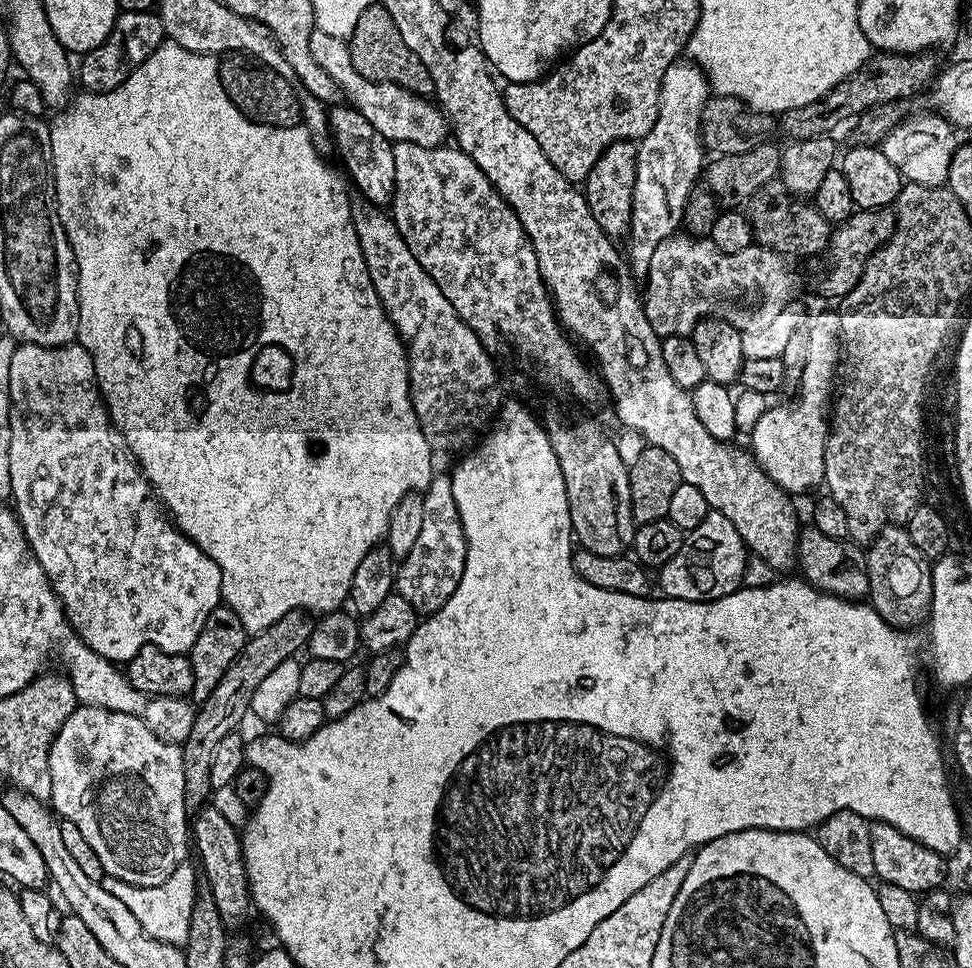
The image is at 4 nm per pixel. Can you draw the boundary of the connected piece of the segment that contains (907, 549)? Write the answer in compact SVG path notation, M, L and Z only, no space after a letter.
M889 526L881 530L867 545L868 596L876 612L887 624L901 630L923 625L932 606L932 569L929 557L923 556L910 542L907 527Z

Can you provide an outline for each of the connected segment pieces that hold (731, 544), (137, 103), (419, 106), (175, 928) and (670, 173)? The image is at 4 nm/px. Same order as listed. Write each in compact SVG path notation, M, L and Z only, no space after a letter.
M710 510L702 526L694 526L694 530L685 535L682 550L659 569L658 588L670 600L717 600L741 587L745 559L744 543L730 518Z
M165 42L165 43L163 43L163 44L160 44L160 45L159 45L159 46L158 46L158 50L154 50L154 54L150 54L150 58L146 58L146 62L142 62L142 63L141 63L141 64L140 64L140 65L138 65L138 66L137 66L137 67L136 67L136 68L133 68L133 69L132 69L132 71L131 71L131 72L129 72L129 73L128 73L128 77L127 77L127 78L126 78L126 82L122 82L122 86L118 86L118 87L117 87L117 88L115 88L115 89L114 89L114 90L110 90L110 91L109 91L109 92L85 92L85 91L81 91L81 92L80 92L80 93L79 93L79 95L80 95L80 96L78 96L78 94L76 94L76 95L73 95L73 96L72 96L72 97L71 97L71 103L70 103L70 104L69 104L69 105L68 105L68 107L67 107L67 108L66 108L66 109L64 109L64 110L63 110L63 111L57 111L57 112L56 112L56 113L55 113L55 115L53 115L53 116L52 116L52 118L53 118L53 120L50 120L50 150L51 150L51 151L52 151L52 176L53 176L53 177L54 177L54 178L55 178L55 179L56 179L56 209L57 209L57 210L58 210L58 214L59 214L59 215L60 215L60 221L61 221L61 222L62 222L62 226L63 226L63 227L64 227L64 233L66 233L66 234L67 234L67 236L68 236L68 241L69 241L69 242L70 242L70 246L71 246L71 247L72 247L72 253L73 253L73 254L74 254L74 258L75 258L75 259L76 259L76 293L77 293L77 294L78 294L78 306L79 306L79 307L80 307L80 317L79 317L79 318L78 318L78 330L77 330L77 331L76 331L76 340L77 340L77 341L78 341L78 342L79 342L79 344L80 344L80 345L82 345L82 347L83 347L83 348L84 348L84 349L85 349L85 350L86 350L86 351L88 351L88 352L89 352L89 353L90 353L90 354L91 354L91 356L92 356L92 357L93 357L93 358L94 358L94 370L95 370L95 371L96 371L96 381L97 381L97 382L98 382L98 386L99 386L99 387L100 387L100 393L101 393L101 394L102 394L102 395L103 395L103 396L104 396L104 405L106 405L106 407L108 407L108 418L109 418L109 420L111 420L111 421L112 421L112 424L113 424L113 426L115 426L115 428L116 428L116 430L117 430L117 432L119 432L119 433L120 433L120 436L121 436L121 437L122 437L122 439L124 439L124 444L125 444L125 446L126 446L126 447L127 447L127 448L128 448L128 450L129 450L129 452L131 452L131 454L132 454L132 456L133 456L133 457L134 457L134 458L135 458L135 460L136 460L136 462L137 462L137 464L139 464L139 466L140 466L140 470L141 470L141 472L143 472L143 473L144 473L144 477L146 477L146 479L147 479L147 480L148 480L148 482L149 482L149 485L150 485L150 488L151 488L151 491L152 491L152 492L153 492L153 493L154 493L154 495L155 495L155 497L156 497L156 499L157 499L157 500L159 500L159 501L160 501L160 503L161 503L161 505L162 505L162 507L163 507L163 509L164 509L164 511L165 511L165 512L167 512L167 513L168 513L168 515L169 515L169 517L170 517L170 519L171 519L171 521L172 521L172 523L173 523L173 524L175 524L175 525L176 525L176 527L177 527L177 528L179 528L179 529L180 529L180 531L181 531L181 532L183 532L183 533L184 533L184 535L186 535L186 536L189 536L189 537L190 537L190 538L191 538L191 540L193 540L193 541L194 541L194 543L195 543L195 544L196 544L196 545L198 545L198 547L200 547L200 549L201 549L201 550L203 550L203 552L205 552L205 554L207 554L207 555L208 555L208 557L209 557L209 558L211 558L211 559L212 559L212 561L214 561L214 562L215 562L215 563L216 563L216 565L218 565L218 567L220 567L220 572L221 572L221 574L222 574L222 575L224 575L224 577L223 577L223 578L222 578L222 586L221 586L221 587L220 587L220 595L221 595L221 597L222 597L222 600L223 600L223 603L224 603L224 604L225 604L225 605L226 605L226 606L227 606L227 607L228 607L228 608L229 608L229 609L230 609L230 610L234 610L234 614L238 614L238 618L242 618L242 626L243 626L243 627L244 627L244 631L245 631L245 633L248 633L248 634L251 634L251 633L254 633L254 632L261 632L261 631L262 631L262 630L266 630L266 626L274 626L274 622L278 622L278 618L282 618L282 617L283 617L283 616L285 616L285 615L286 615L286 614L290 614L290 613L291 613L291 612L299 612L299 611L301 611L301 610L303 610L303 611L305 611L305 612L307 612L307 613L309 613L309 614L323 614L323 613L326 613L326 612L334 612L334 611L337 611L337 609L339 609L339 608L340 608L340 607L341 607L341 605L343 605L343 604L344 604L344 603L345 603L345 601L347 601L347 598L348 598L348 591L349 591L349 590L350 590L350 581L352 581L352 579L353 579L353 578L354 578L354 570L358 570L358 562L362 562L362 558L366 558L366 554L367 554L367 553L368 553L368 552L369 552L369 551L370 551L370 549L372 549L372 548L374 548L374 547L377 547L377 545L379 545L379 544L380 544L380 543L381 543L381 541L383 541L383 540L384 540L384 539L385 539L385 537L387 537L387 535L388 535L388 523L389 523L389 522L390 522L390 514L394 514L394 506L398 506L398 502L402 502L402 498L406 498L406 497L407 497L407 496L408 496L408 495L409 495L409 494L420 494L420 493L423 493L423 491L424 491L424 489L425 489L425 488L427 488L427 486L428 486L428 484L429 484L429 482L430 482L430 481L431 481L431 480L432 480L432 478L433 478L433 475L434 475L434 469L432 469L432 459L434 459L434 453L433 453L433 451L432 451L432 447L431 447L431 446L429 446L429 444L428 444L428 443L427 443L427 442L426 442L426 434L422 434L422 426L421 426L421 425L420 425L420 423L419 423L419 422L418 422L418 418L417 418L417 417L416 417L416 415L415 415L415 414L414 414L414 406L413 406L413 405L412 405L412 399L411 399L411 398L410 398L410 390L409 390L409 389L408 389L408 350L407 350L407 348L405 348L405 346L404 346L404 342L403 342L403 340L401 340L401 338L400 338L400 336L399 336L399 335L398 335L398 333L396 333L396 327L395 327L395 326L394 326L394 325L393 325L393 324L392 324L392 323L390 323L390 322L389 322L389 321L388 321L388 315L386 315L386 313L385 313L385 312L384 312L384 307L383 307L383 306L382 306L382 302L381 302L381 301L380 301L380 299L379 299L379 298L378 298L378 294L377 294L377 293L376 293L376 291L375 291L375 290L374 290L374 286L373 286L373 285L372 285L372 279L371 279L371 278L370 278L370 274L369 274L369 273L368 273L368 267L367 267L367 266L366 266L366 262L365 262L365 261L364 261L364 255L363 255L363 254L362 254L362 246L361 246L361 245L360 245L360 243L359 243L359 242L358 242L358 234L357 234L357 233L356 233L356 231L355 231L355 230L354 230L354 229L352 229L352 206L353 206L353 203L354 203L354 200L353 200L353 197L352 197L352 198L350 198L350 197L348 197L348 188L349 188L349 185L348 185L348 184L347 184L347 183L346 183L346 180L345 180L345 177L344 177L344 176L343 176L343 175L341 175L341 176L342 176L342 177L340 177L340 176L339 176L339 174L338 174L338 173L336 173L336 172L335 172L335 170L334 170L334 169L332 169L332 168L327 168L327 166L326 166L326 165L324 165L324 164L323 164L323 162L322 162L322 161L320 161L320 156L319 156L319 154L318 154L318 153L316 153L316 152L319 152L319 151L318 151L318 148L317 148L317 145L315 145L315 144L313 144L313 143L312 143L312 136L311 136L311 134L310 134L310 133L308 133L308 129L307 129L307 128L305 128L305 127L303 127L303 126L297 126L297 127L294 127L294 128L275 128L275 127L274 127L274 126L266 126L266 125L265 125L265 124L255 124L255 122L254 122L254 121L252 121L252 120L251 120L251 119L250 119L250 118L246 118L246 117L245 117L245 116L244 116L244 115L242 115L242 114L241 114L241 113L240 113L240 111L239 111L239 110L238 110L238 109L236 109L236 107L235 107L235 106L234 106L234 102L230 102L230 98L229 98L229 97L228 97L228 95L227 95L227 94L226 94L226 90L222 90L222 82L221 82L221 81L220 81L220 62L219 62L219 59L217 59L217 57L215 57L215 56L207 56L207 55L206 55L206 54L194 54L194 53L193 53L193 52L191 52L191 51L190 51L190 50L186 50L186 49L185 49L185 48L183 48L183 47L182 47L182 46L178 46L178 45L177 45L177 44L173 44L173 43L171 43L171 42Z
M313 28L310 34L310 54L314 56L314 62L318 62L318 66L322 66L322 70L326 70L330 78L334 78L334 82L338 82L351 107L357 108L362 118L366 118L366 122L370 122L370 126L374 126L374 130L378 130L378 134L386 139L393 142L414 142L427 148L441 147L447 141L444 139L449 139L450 125L443 111L431 99L415 96L402 86L362 78L362 74L354 70L347 43L342 38L334 38L334 34Z
M188 862L180 864L178 870L174 870L174 874L170 874L170 878L166 878L166 882L162 882L162 886L138 887L109 875L105 875L100 883L104 890L114 894L130 910L131 914L138 918L145 930L154 939L184 946L188 943L190 916L194 910L198 891L198 885L196 885L198 872L197 869L195 872L190 865L191 863Z
M671 64L666 74L662 74L658 118L654 118L650 134L638 141L630 233L632 245L628 252L626 248L627 263L636 278L647 277L650 258L654 258L654 250L658 250L658 242L675 236L681 227L687 196L697 187L699 180L696 179L699 176L701 179L706 164L704 145L700 143L700 115L704 103L710 99L710 89L707 79L695 67L685 64Z

